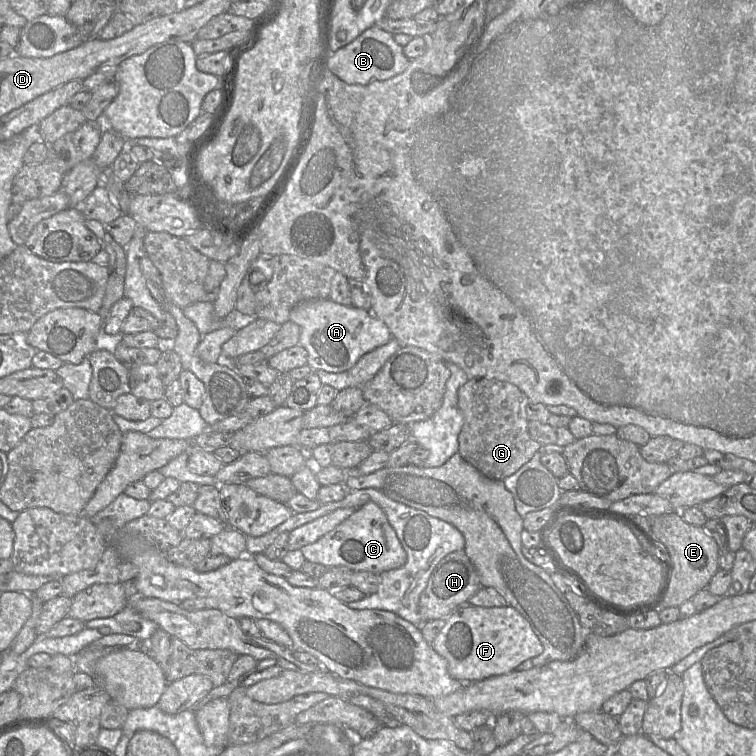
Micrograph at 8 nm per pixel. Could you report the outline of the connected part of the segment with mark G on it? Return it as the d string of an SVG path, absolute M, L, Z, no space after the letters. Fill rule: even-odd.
M468 379L457 392L464 418L458 436L458 453L488 478L504 480L540 451L542 445L528 431L526 406L530 402L516 386L497 379Z

